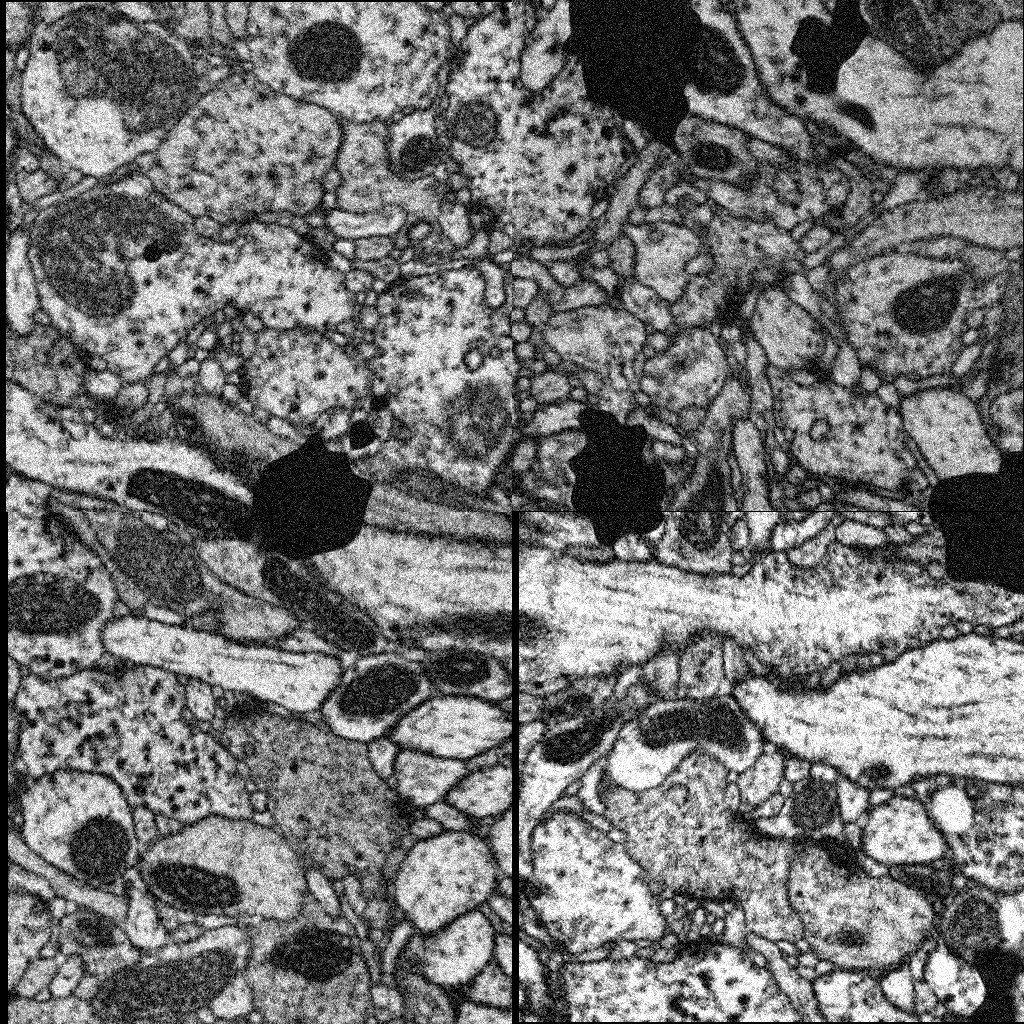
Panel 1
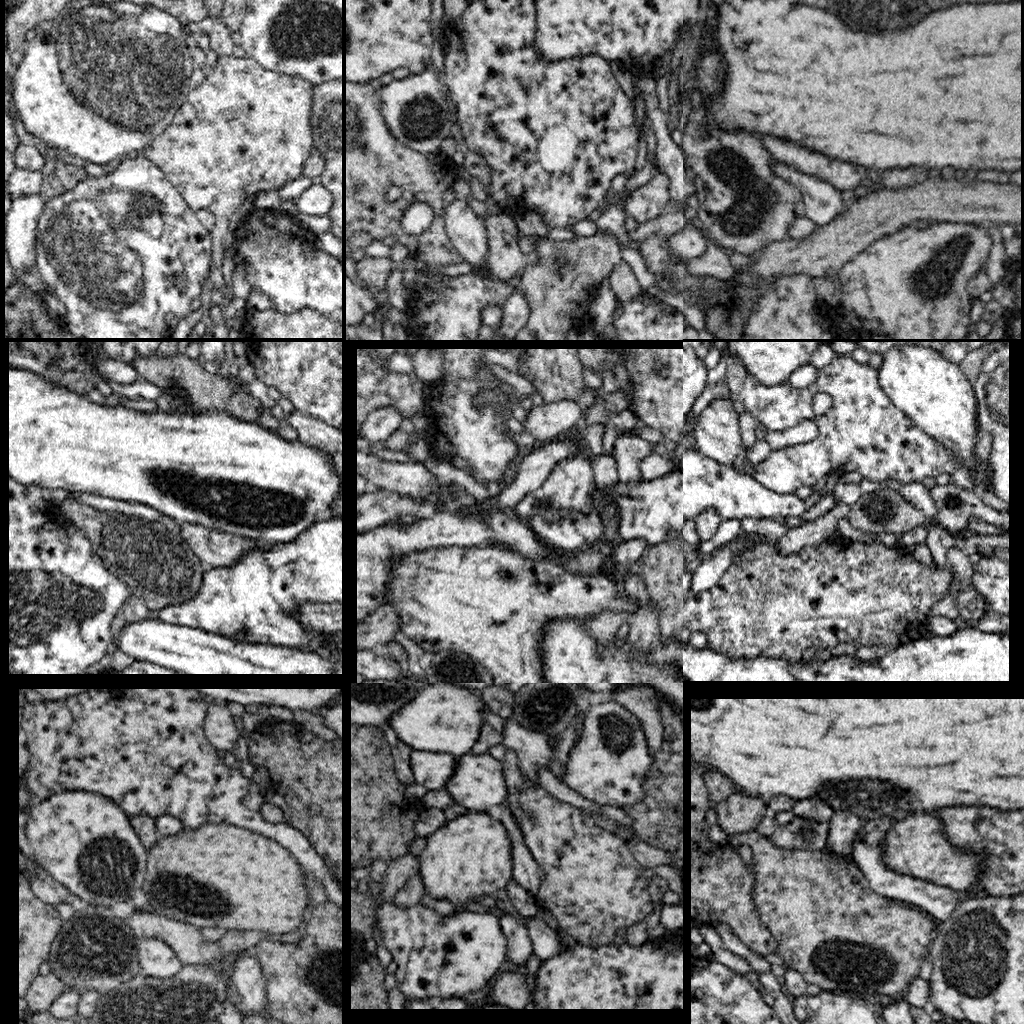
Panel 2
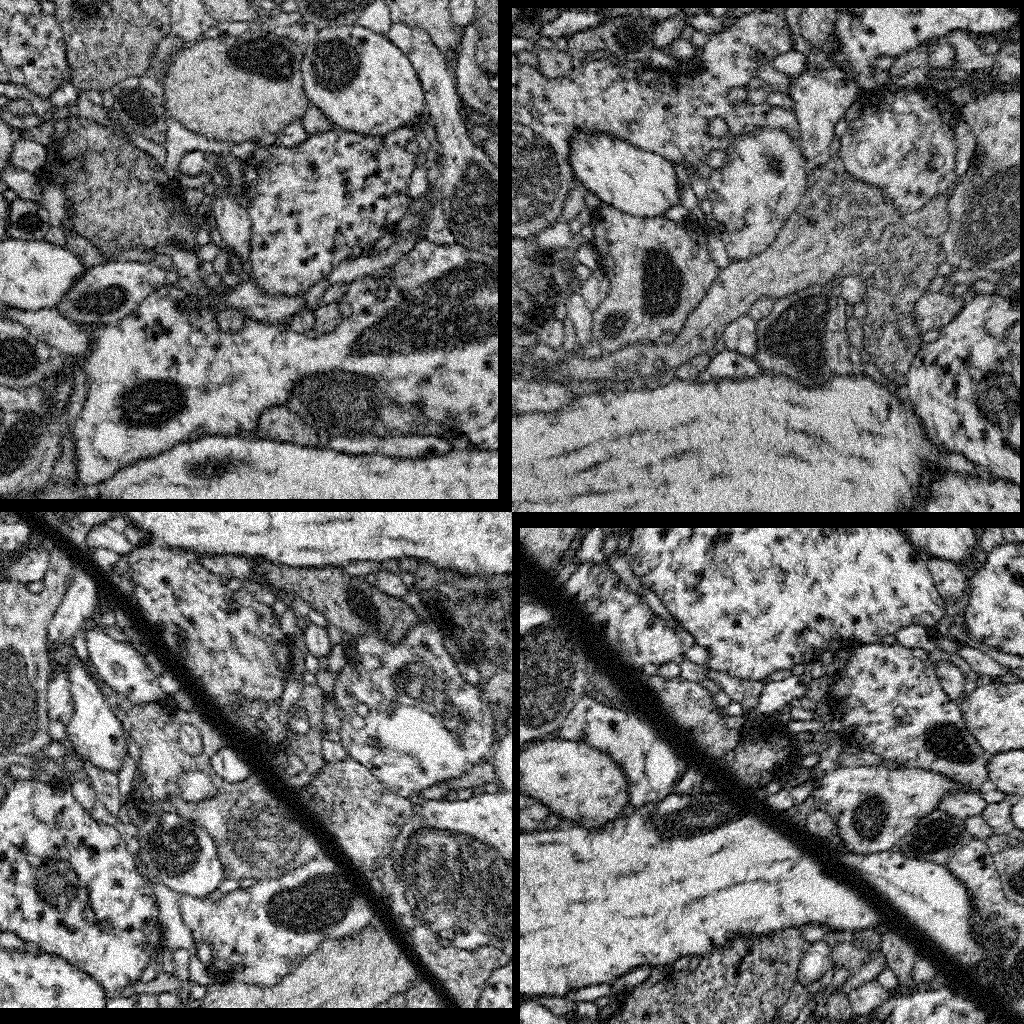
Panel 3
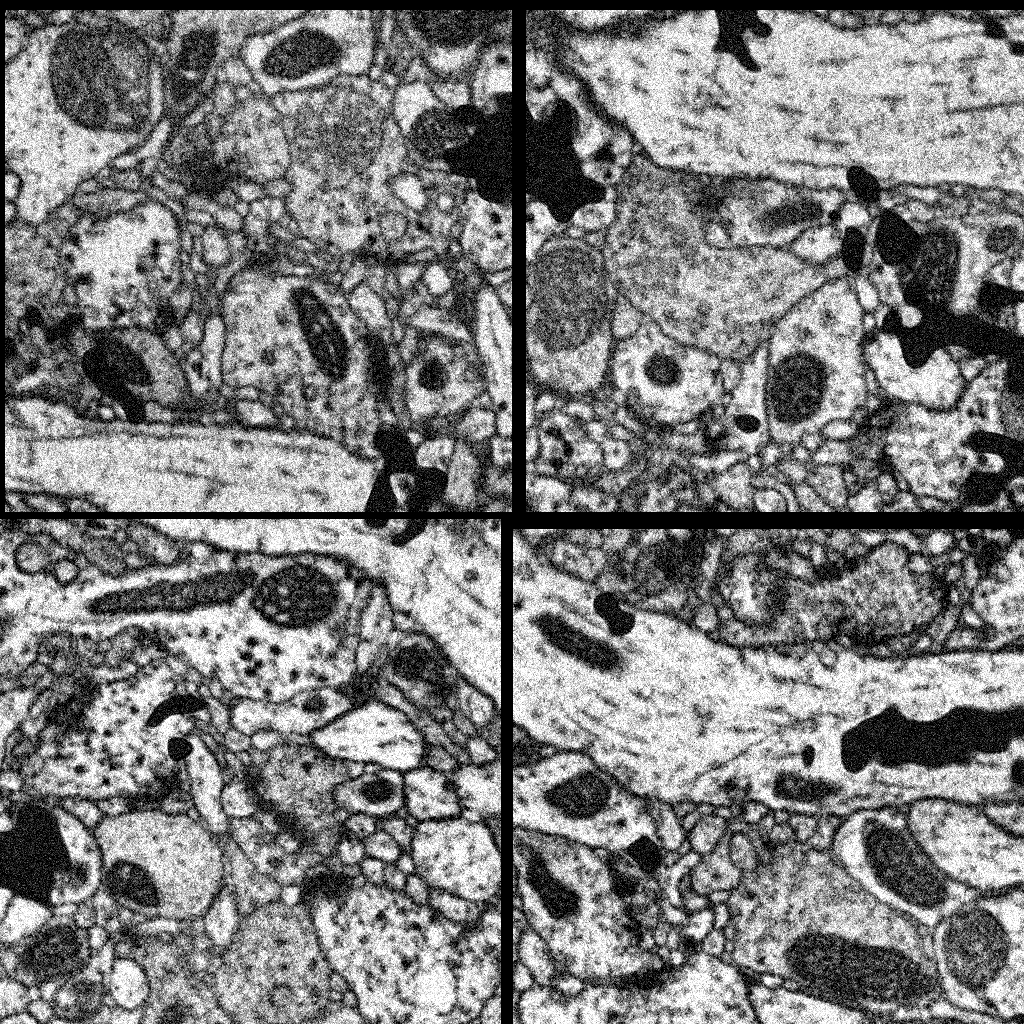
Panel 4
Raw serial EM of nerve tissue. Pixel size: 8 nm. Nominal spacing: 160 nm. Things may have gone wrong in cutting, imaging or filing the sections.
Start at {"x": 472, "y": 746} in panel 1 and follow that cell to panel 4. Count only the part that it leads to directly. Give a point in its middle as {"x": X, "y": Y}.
{"x": 377, "y": 734}

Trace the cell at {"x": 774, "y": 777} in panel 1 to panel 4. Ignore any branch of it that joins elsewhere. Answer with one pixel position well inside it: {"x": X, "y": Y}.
{"x": 707, "y": 834}

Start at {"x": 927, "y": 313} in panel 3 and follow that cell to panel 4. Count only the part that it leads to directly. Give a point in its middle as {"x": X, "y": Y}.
{"x": 591, "y": 211}

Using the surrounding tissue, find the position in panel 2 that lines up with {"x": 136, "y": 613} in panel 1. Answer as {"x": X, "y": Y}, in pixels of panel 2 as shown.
{"x": 132, "y": 615}

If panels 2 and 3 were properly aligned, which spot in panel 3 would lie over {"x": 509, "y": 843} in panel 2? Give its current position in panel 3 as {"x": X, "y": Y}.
{"x": 976, "y": 722}

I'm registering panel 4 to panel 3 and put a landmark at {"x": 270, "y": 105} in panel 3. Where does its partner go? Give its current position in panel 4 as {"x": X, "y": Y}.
{"x": 145, "y": 846}

